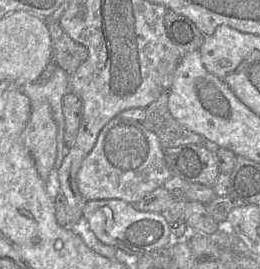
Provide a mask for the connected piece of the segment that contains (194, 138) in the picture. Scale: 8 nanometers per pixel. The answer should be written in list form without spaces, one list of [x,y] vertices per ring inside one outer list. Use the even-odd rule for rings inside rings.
[[[169,90],[148,105],[142,125],[157,135],[161,147],[169,149],[186,144],[206,145],[206,139],[180,125],[168,109]]]

